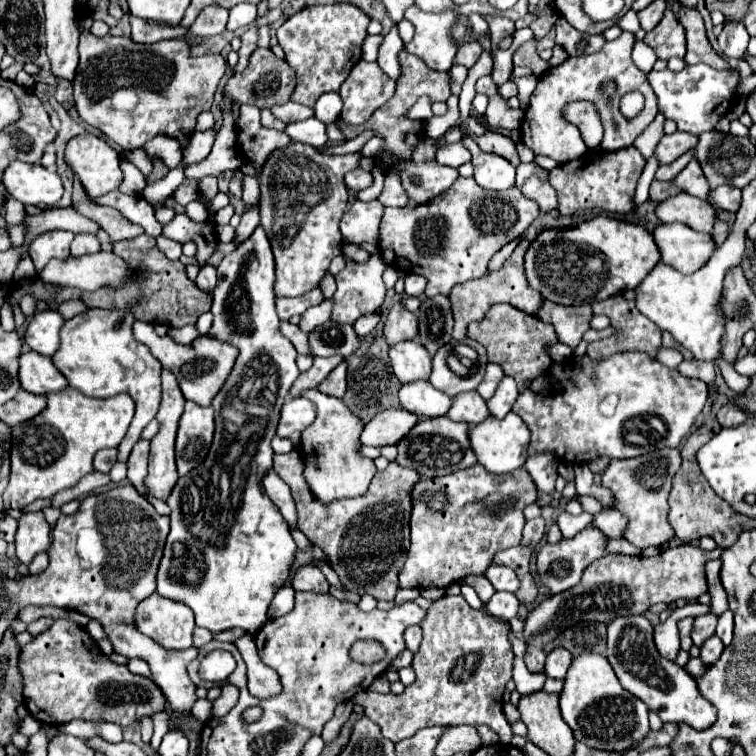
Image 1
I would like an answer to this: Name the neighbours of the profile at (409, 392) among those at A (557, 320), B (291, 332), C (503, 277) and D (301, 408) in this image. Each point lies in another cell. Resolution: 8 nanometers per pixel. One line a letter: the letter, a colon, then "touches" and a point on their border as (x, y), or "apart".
A: apart
B: apart
C: apart
D: apart

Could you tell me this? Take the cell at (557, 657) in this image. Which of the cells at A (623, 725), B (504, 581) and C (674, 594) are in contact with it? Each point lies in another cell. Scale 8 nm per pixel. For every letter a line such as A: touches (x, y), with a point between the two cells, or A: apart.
A: touches (568, 668)
B: apart
C: touches (544, 662)

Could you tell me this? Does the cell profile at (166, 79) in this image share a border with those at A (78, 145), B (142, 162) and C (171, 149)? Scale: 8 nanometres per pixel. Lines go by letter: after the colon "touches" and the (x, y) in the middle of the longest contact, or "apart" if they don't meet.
A: touches (112, 144)
B: touches (132, 149)
C: touches (167, 136)

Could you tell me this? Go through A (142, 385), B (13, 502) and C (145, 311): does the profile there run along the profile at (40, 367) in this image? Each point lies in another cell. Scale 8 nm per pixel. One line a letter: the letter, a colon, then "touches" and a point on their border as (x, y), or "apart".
A: touches (59, 371)
B: touches (57, 392)
C: apart

